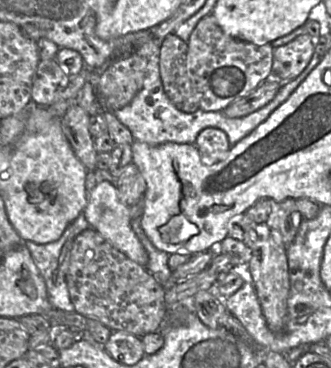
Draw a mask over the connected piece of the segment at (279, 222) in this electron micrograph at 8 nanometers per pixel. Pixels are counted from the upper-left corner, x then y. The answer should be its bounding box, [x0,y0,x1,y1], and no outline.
[255,199,303,246]

